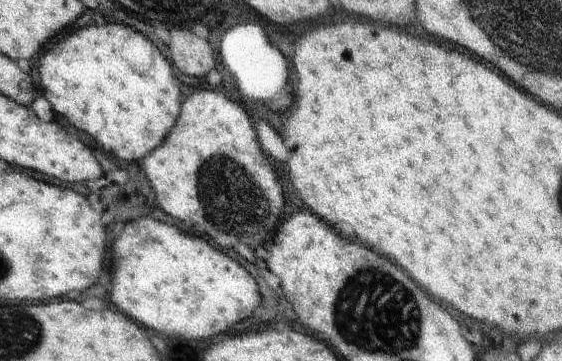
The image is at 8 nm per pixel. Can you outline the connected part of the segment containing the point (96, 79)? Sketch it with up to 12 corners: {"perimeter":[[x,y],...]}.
{"perimeter":[[107,23],[41,57],[51,109],[139,161],[181,91],[149,39]]}

